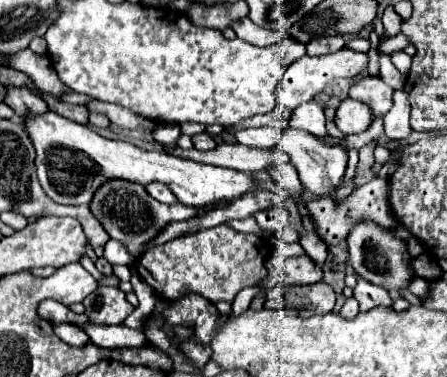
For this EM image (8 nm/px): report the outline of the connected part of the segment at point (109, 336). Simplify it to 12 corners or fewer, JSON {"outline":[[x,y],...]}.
{"outline":[[85,322],[91,344],[107,350],[149,344],[141,330]]}

